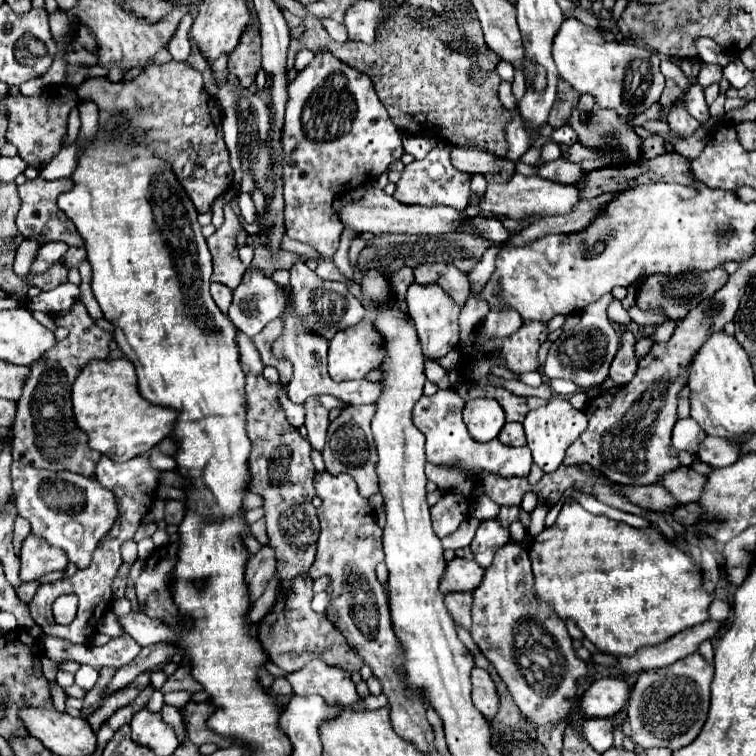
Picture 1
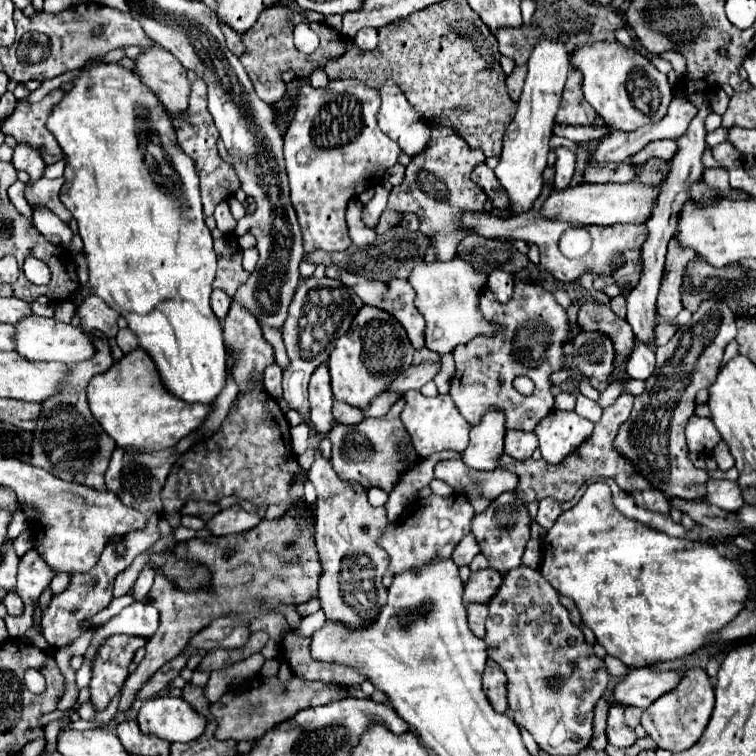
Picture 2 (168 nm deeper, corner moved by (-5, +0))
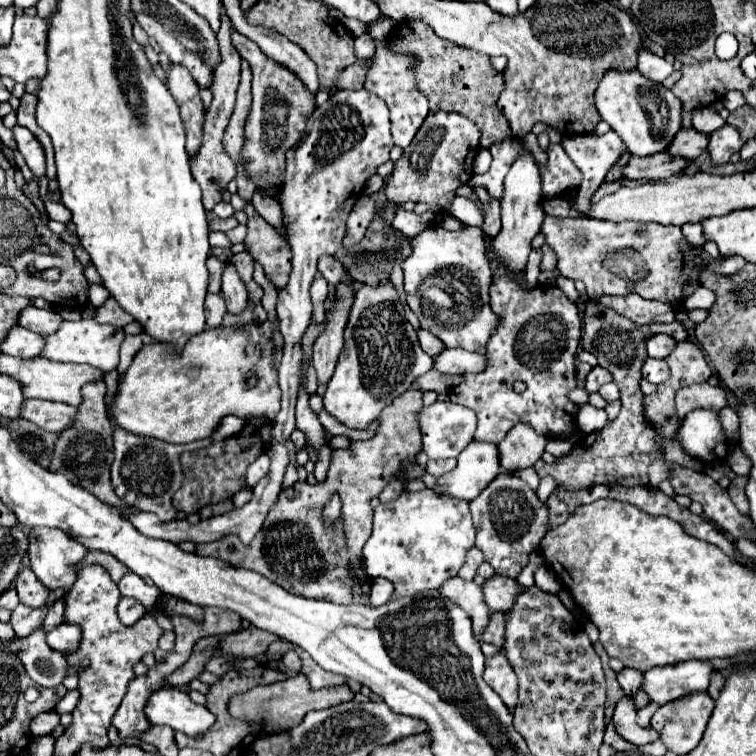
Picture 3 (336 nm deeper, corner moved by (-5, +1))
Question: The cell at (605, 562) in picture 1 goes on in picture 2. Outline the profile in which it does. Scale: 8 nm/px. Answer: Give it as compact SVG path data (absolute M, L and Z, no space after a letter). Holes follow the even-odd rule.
M602 482L590 484L580 502L556 520L544 540L540 570L568 570L568 584L556 580L558 592L576 602L584 624L594 632L598 644L626 666L642 668L660 660L676 660L698 652L710 642L714 632L742 610L748 596L748 584L736 562L722 558L712 546L700 540L670 538L622 516L612 508L610 488Z

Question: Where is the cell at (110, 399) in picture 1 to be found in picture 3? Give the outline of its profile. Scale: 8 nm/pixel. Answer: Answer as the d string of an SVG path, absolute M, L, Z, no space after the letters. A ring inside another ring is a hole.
M250 321L246 327L216 327L206 329L194 335L182 353L176 357L176 351L168 343L152 343L144 345L126 375L120 381L120 389L114 399L112 417L118 427L124 427L130 433L156 437L168 443L190 443L198 439L210 437L226 415L236 415L240 419L264 417L272 421L280 411L280 387L276 385L276 371L274 371L274 341L264 337L260 325ZM256 375L256 387L246 385L248 377Z

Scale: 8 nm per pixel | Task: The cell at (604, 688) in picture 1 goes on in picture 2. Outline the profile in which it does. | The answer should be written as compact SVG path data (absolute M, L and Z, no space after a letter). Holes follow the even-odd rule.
M632 668L612 692L612 700L620 706L648 708L658 696L670 692L680 680L678 672L652 672L648 668Z

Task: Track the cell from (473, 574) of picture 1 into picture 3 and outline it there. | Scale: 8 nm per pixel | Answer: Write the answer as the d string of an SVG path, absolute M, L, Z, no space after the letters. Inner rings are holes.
M502 575L488 579L482 589L484 589L486 605L492 611L502 611L502 613L508 613L508 609L512 609L512 605L516 605L516 597L524 591L516 583L516 579L502 577Z

